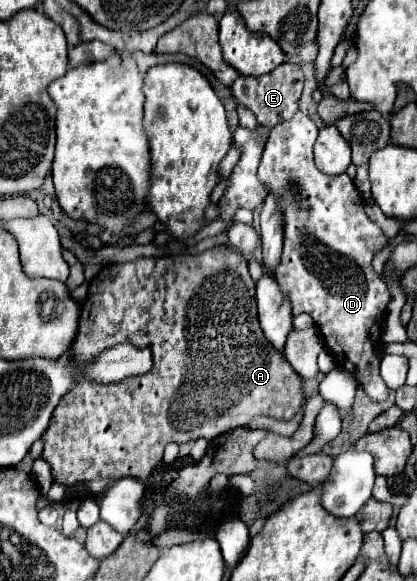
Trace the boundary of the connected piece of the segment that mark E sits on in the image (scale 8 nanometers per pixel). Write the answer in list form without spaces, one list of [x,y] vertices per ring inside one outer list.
[[[283,63],[275,71],[261,75],[261,77],[245,77],[245,79],[237,77],[237,81],[231,85],[231,89],[233,89],[235,99],[239,103],[243,103],[245,107],[249,107],[261,125],[271,129],[273,125],[287,121],[297,111],[297,101],[303,91],[303,71],[299,65]]]

